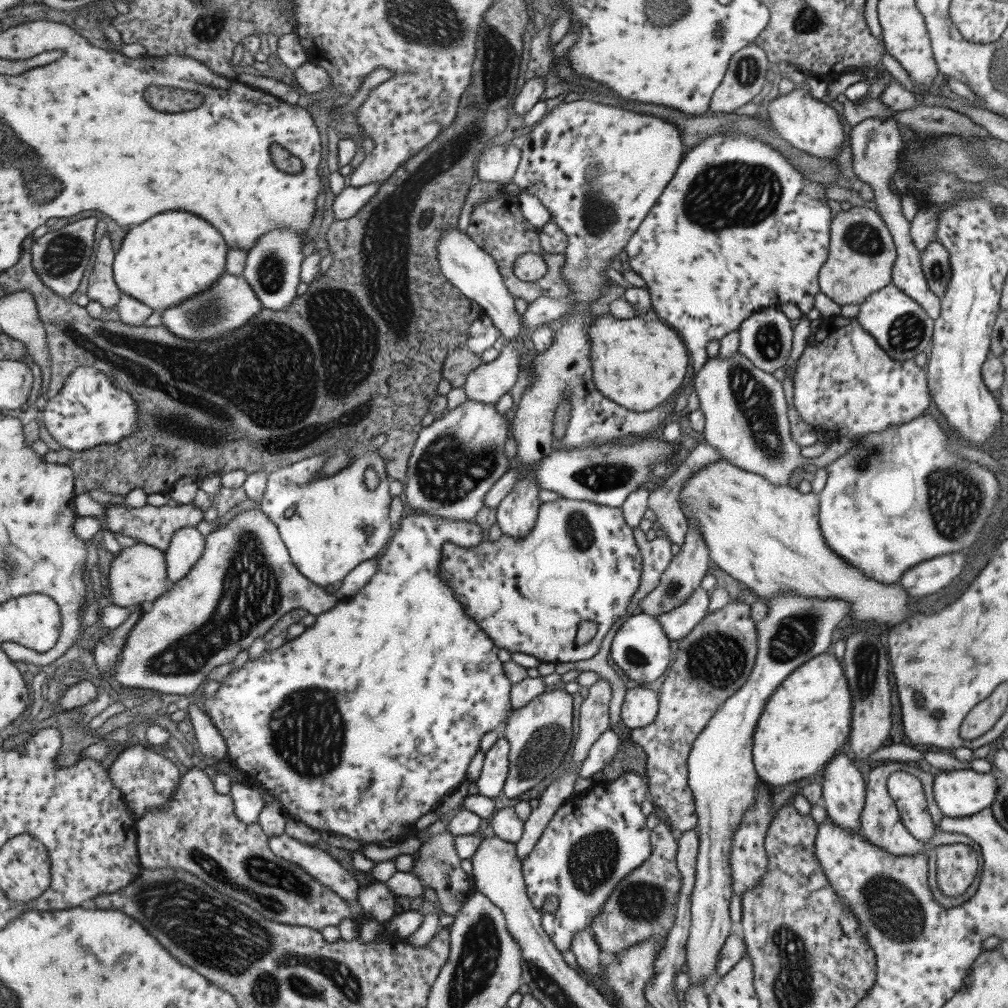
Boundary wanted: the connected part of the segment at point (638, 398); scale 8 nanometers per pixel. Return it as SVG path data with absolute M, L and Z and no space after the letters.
M608 313L593 318L587 336L593 386L603 398L625 410L636 413L653 410L673 394L685 378L685 345L675 331L654 316L616 320Z

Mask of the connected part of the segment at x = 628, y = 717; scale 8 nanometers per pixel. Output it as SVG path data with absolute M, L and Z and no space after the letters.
M638 686L626 689L620 706L620 718L628 729L643 728L653 722L657 709L657 692Z

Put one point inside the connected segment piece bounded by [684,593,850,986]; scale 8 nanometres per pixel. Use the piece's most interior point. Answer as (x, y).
(720, 774)

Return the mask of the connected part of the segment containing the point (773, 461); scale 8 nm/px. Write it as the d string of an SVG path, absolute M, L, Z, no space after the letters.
M736 352L729 358L714 356L708 358L705 364L694 373L694 394L698 399L698 409L703 413L704 427L701 432L703 442L712 446L716 454L733 466L762 476L771 484L785 484L789 474L806 464L805 457L799 453L800 446L791 438L788 404L785 403L782 384L775 380L771 373L766 373L753 366L742 354Z

